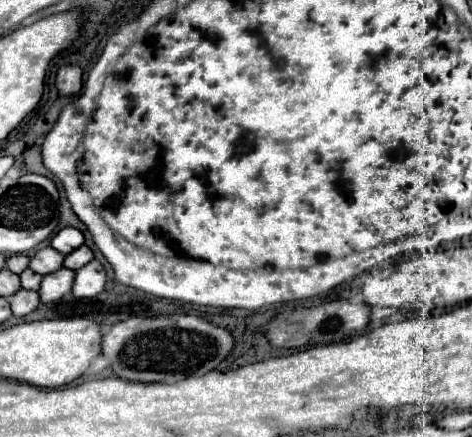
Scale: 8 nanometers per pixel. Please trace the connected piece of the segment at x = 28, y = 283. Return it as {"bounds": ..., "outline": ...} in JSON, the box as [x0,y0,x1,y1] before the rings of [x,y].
{"bounds":[21,269,41,289],"outline":[[[25,269],[21,275],[21,285],[23,285],[23,289],[39,289],[39,285],[41,285],[41,275],[37,275],[37,273],[33,273],[31,269]]]}

